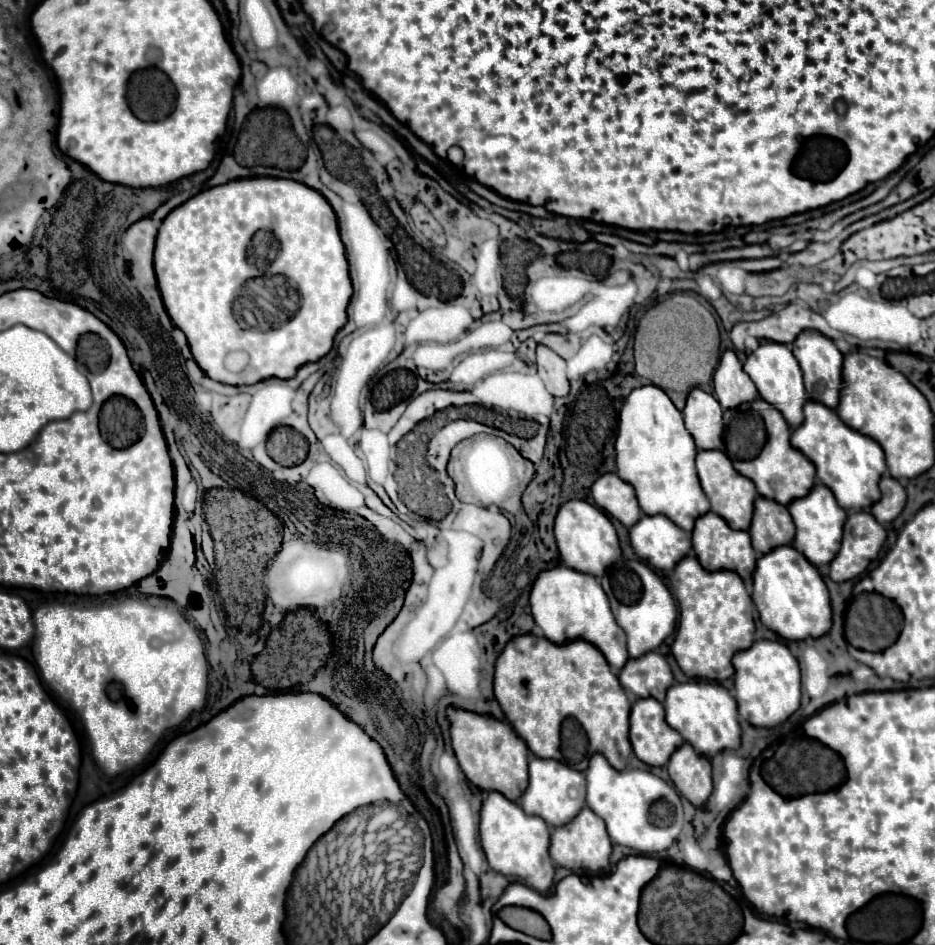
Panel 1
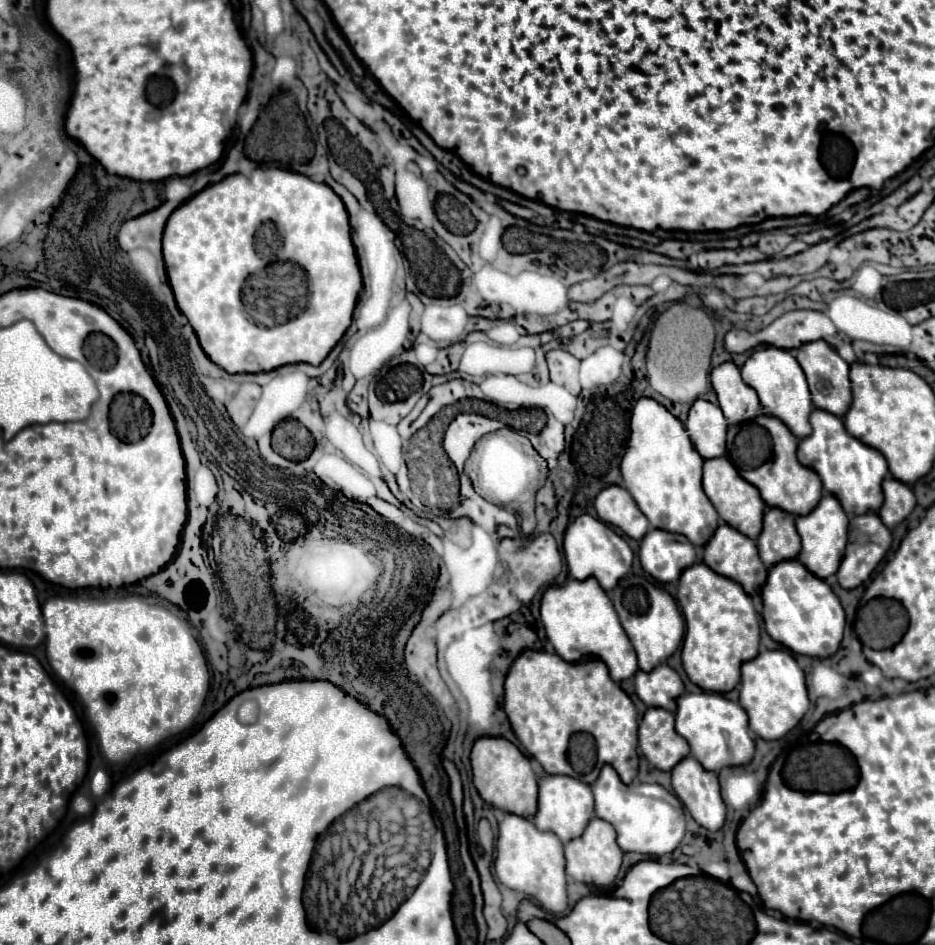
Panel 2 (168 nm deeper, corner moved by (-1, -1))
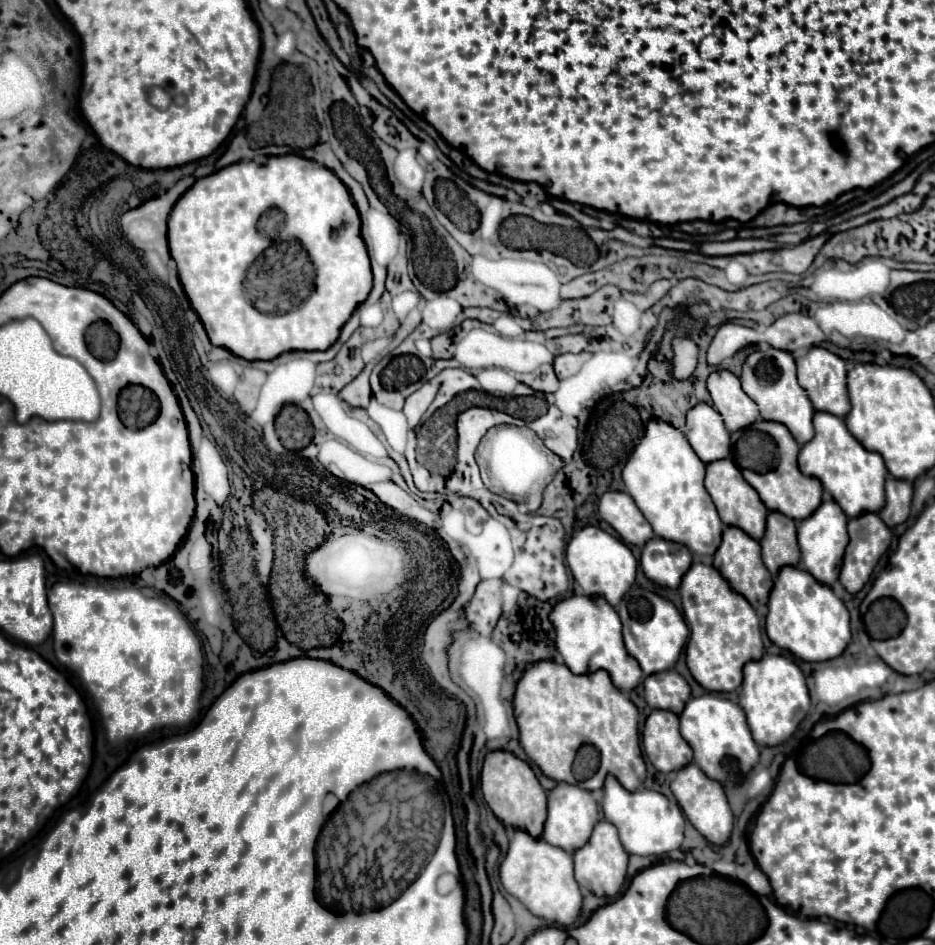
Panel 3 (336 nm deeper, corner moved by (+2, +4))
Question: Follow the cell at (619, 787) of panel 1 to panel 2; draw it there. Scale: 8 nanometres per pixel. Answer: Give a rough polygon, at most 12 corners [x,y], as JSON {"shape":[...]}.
{"shape":[[612,767],[592,785],[596,817],[624,853],[680,845],[684,807],[662,785],[624,785]]}

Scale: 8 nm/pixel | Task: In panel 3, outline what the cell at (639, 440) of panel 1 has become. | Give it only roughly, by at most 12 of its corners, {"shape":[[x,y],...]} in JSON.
{"shape":[[651,420],[623,468],[655,536],[713,554],[723,522],[681,430]]}

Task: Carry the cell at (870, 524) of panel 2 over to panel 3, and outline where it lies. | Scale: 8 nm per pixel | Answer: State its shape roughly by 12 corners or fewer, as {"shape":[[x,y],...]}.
{"shape":[[873,514],[849,520],[839,582],[859,592],[891,530]]}

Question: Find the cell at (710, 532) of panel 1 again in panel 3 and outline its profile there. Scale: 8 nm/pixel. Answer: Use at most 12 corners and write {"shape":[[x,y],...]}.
{"shape":[[725,526],[713,566],[753,608],[767,604],[773,578],[761,546]]}

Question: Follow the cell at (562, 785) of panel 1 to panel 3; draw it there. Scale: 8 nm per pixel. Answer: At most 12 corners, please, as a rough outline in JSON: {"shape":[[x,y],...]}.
{"shape":[[567,782],[547,792],[541,838],[565,852],[589,840],[599,808]]}

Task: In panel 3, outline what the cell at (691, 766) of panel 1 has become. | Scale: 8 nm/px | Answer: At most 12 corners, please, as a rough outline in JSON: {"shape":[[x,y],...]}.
{"shape":[[693,762],[671,792],[689,822],[725,844],[733,814],[723,786]]}

